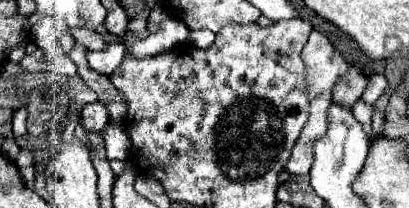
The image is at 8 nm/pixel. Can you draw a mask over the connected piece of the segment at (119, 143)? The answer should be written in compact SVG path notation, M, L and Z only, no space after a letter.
M111 125L107 127L105 131L105 149L107 149L107 159L113 161L113 159L125 159L127 157L127 151L131 147L129 139L127 139L127 133L121 125Z

